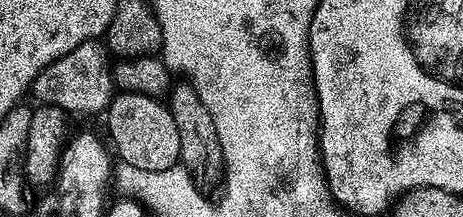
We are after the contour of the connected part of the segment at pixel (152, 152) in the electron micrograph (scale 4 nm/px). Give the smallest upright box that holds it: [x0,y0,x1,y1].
[107,91,181,171]

